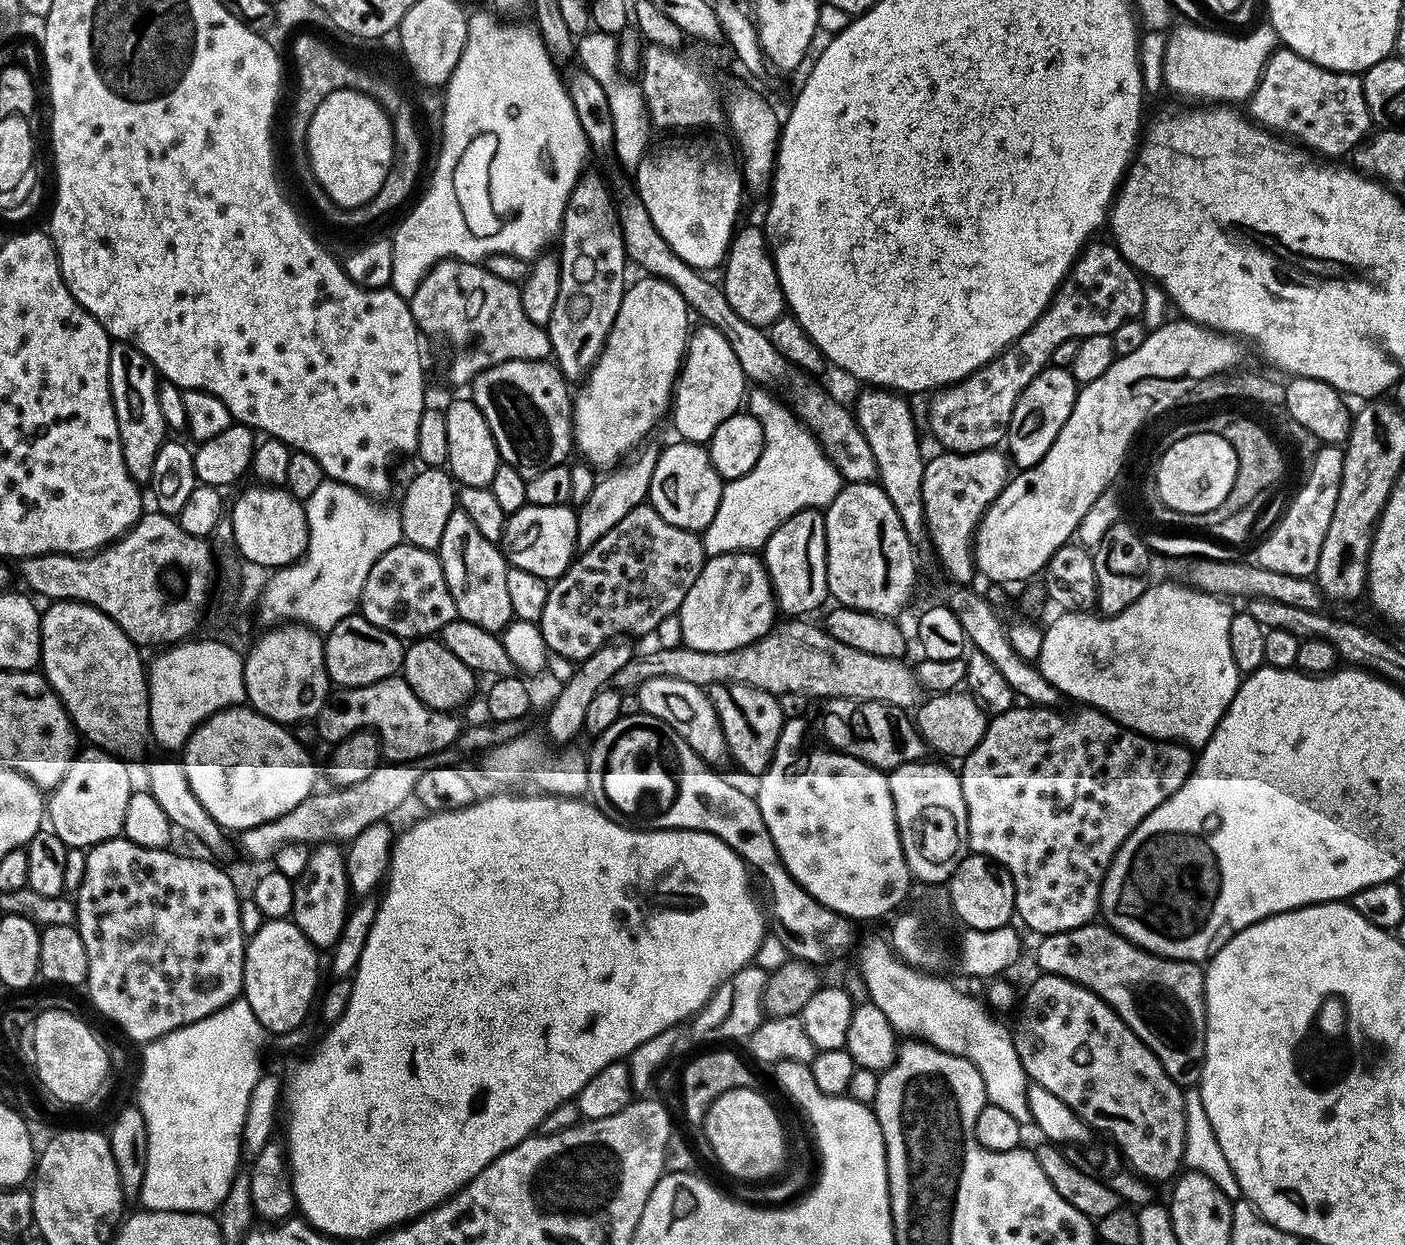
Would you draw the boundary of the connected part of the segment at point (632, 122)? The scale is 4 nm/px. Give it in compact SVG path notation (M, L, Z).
M595 30L583 33L577 39L576 60L599 82L600 86L604 88L606 96L608 96L612 122L614 122L615 142L613 153L616 156L620 155L621 162L628 167L628 170L635 169L646 152L644 143L648 140L650 121L639 83L628 81L631 79L623 74L619 65L619 39L605 32Z

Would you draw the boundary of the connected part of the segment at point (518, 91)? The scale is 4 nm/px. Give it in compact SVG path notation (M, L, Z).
M480 12L468 17L468 37L462 58L449 78L444 92L445 116L444 134L439 141L440 157L436 160L436 169L432 172L432 181L424 192L424 197L412 208L412 213L396 228L396 233L390 236L394 250L394 270L392 271L392 289L399 296L411 298L418 290L422 278L439 262L439 260L467 260L469 262L484 262L492 255L512 255L518 259L533 261L545 251L548 243L557 239L564 222L564 211L568 205L574 186L580 181L585 171L584 163L590 157L590 147L586 134L579 124L578 114L568 96L568 89L561 73L556 73L557 65L548 54L548 48L540 33L524 24L499 24L495 15L487 16Z

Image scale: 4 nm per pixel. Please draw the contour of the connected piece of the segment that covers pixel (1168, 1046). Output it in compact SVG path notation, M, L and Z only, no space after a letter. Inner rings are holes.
M1089 922L1081 928L1066 930L1065 932L1055 932L1053 936L1045 936L1039 941L1041 944L1036 948L1036 960L1040 963L1039 971L1050 976L1061 976L1067 980L1072 980L1076 984L1081 984L1083 988L1090 989L1097 998L1105 1002L1115 1010L1130 1026L1130 1030L1138 1037L1151 1052L1162 1062L1166 1074L1170 1074L1172 1081L1181 1086L1196 1086L1200 1082L1200 1069L1204 1058L1204 1027L1206 1027L1206 1018L1204 1017L1204 972L1199 963L1190 960L1169 960L1167 956L1156 956L1137 944L1132 944L1125 936L1119 936L1112 928L1105 926L1100 922Z

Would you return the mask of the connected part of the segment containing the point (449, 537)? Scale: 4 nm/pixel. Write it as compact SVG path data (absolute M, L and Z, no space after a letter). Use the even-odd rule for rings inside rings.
M457 510L450 514L450 522L446 522L446 531L442 534L438 555L446 578L446 586L454 598L457 617L474 626L482 626L482 630L487 632L503 633L507 624L511 624L514 619L510 606L510 594L506 591L506 574L510 565L504 559L503 551L493 541L482 538L478 526L470 522L466 513Z

